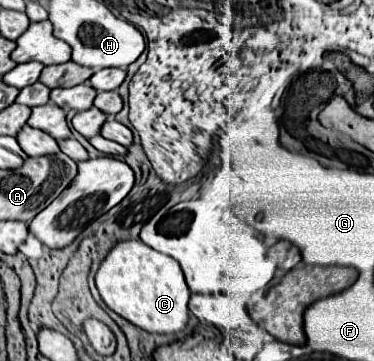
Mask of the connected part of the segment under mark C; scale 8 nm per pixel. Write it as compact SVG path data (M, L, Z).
M123 240L115 244L101 262L95 284L103 302L133 326L155 334L173 334L187 326L187 302L191 292L185 284L179 262L145 246L141 240Z

